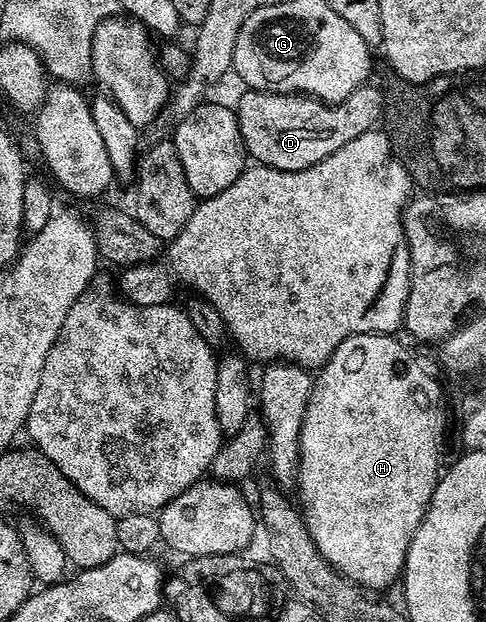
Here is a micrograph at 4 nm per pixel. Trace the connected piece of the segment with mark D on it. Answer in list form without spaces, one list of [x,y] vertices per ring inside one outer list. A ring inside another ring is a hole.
[[[371,86],[358,87],[349,97],[332,103],[312,99],[310,95],[244,90],[234,112],[248,156],[256,164],[282,171],[309,169],[309,165],[325,161],[329,153],[337,153],[341,145],[353,141],[353,137],[361,137],[361,133],[380,122],[385,95]]]

